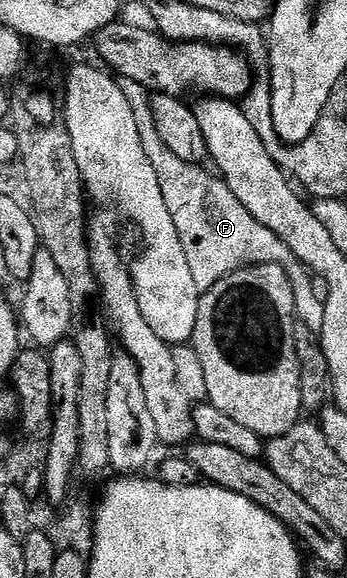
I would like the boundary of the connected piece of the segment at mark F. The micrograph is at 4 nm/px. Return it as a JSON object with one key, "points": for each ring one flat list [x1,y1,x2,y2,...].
{"points":[[121,79,118,81,118,86,120,91,124,91,124,95,128,95,128,103,132,103,132,115,136,115,136,127,140,131,144,151,148,155,148,159,152,159,152,167,156,167,156,179,160,179,160,191,164,191,164,203,168,207,168,211,172,211,172,219,176,219,176,227,180,231,180,243,184,243,184,251,188,255,188,263,192,267,192,279,198,281,199,290,205,291,212,288,214,282,223,281,226,276,236,272,238,268,249,269,252,265,279,265,284,267,284,271,292,283,294,311,297,320,308,327,309,331,317,335,321,334,324,327,326,302,321,301,314,294,312,275,307,266,303,265,296,255,292,255,292,251,284,243,284,239,280,239,272,231,268,231,268,227,264,227,264,223,256,223,256,219,252,219,252,215,248,215,248,211,244,211,244,203,240,203,240,199,236,199,236,195,232,195,232,191,221,177,213,172,205,173,205,168,202,165,184,163,184,159,176,159,176,154,168,151,168,146,164,143,164,139,160,139,160,131,156,131,156,123,152,119,150,90,140,87,140,83,132,83,132,79]]}

